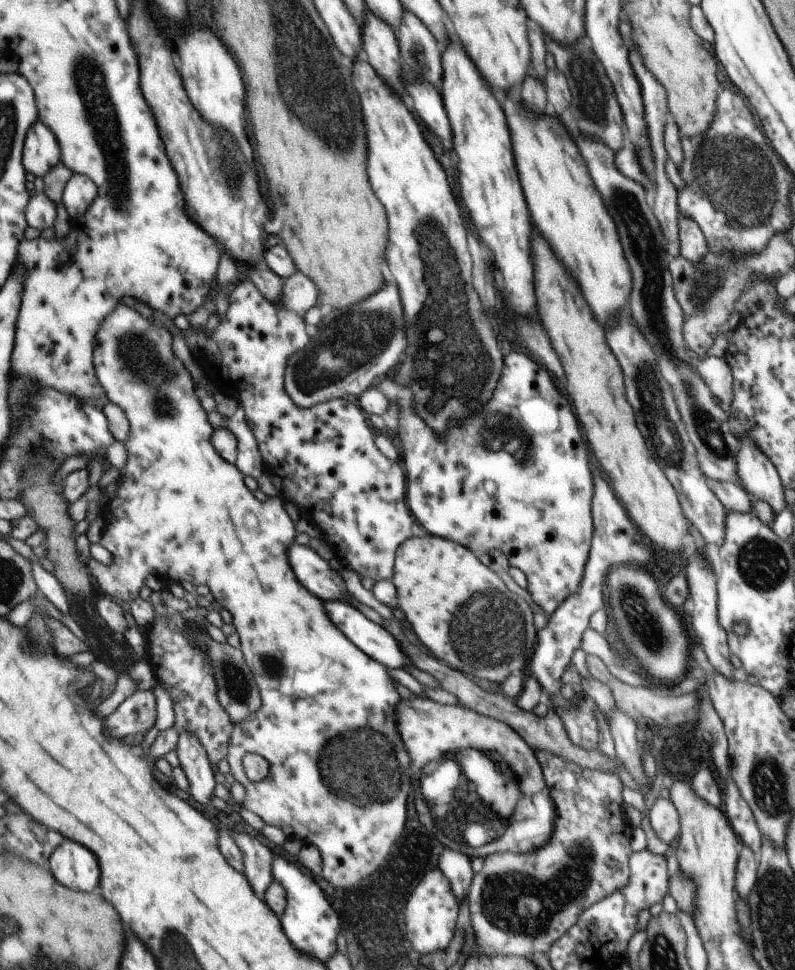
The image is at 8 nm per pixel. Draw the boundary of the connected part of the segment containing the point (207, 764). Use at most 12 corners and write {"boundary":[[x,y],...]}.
{"boundary":[[183,731],[176,748],[190,794],[209,805],[215,770],[206,746]]}

